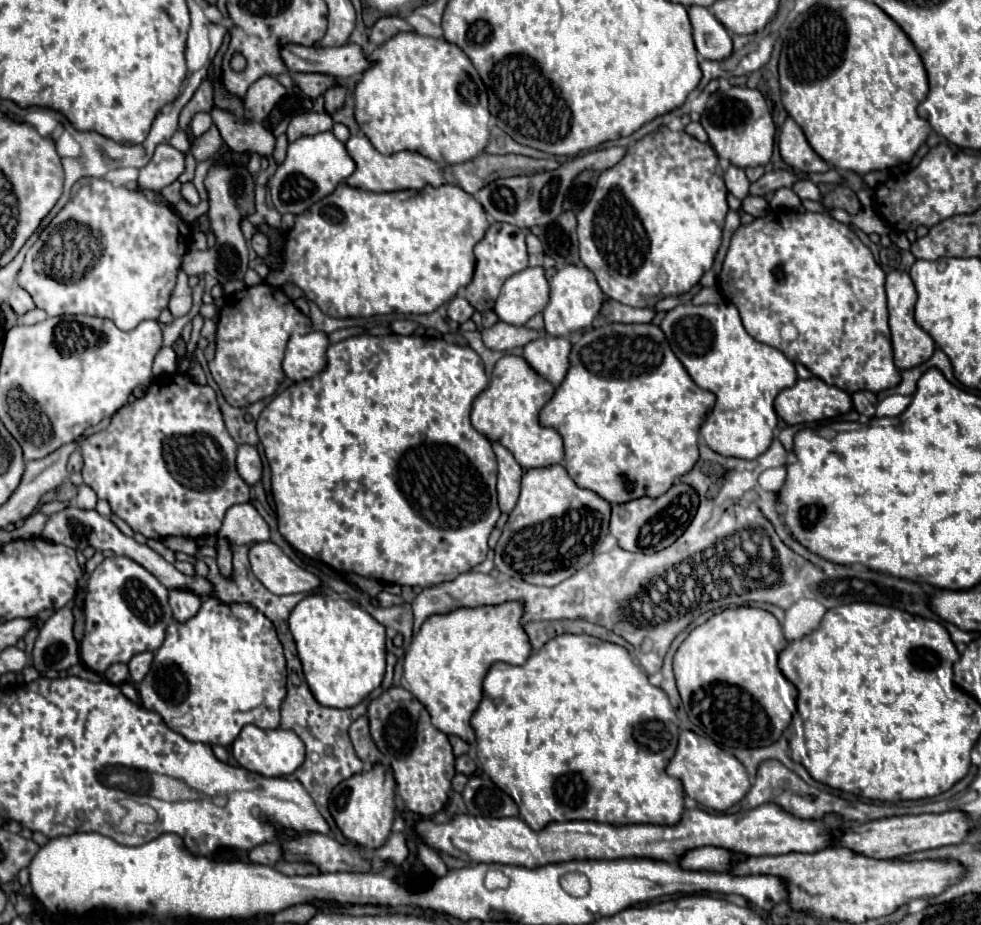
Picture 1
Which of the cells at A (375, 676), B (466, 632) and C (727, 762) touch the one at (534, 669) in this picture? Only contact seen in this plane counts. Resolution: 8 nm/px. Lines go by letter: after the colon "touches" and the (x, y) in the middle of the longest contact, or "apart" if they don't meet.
A: apart
B: touches (482, 691)
C: touches (669, 762)

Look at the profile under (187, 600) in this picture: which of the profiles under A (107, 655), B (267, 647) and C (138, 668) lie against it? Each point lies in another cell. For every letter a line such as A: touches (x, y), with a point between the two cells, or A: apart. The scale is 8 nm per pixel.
A: touches (170, 605)
B: touches (190, 617)
C: apart

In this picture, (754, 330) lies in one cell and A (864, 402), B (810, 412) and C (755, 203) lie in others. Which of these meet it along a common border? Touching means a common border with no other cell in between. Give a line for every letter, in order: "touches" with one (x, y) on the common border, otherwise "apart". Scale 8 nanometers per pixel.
A: touches (864, 389)
B: touches (832, 385)
C: touches (762, 215)

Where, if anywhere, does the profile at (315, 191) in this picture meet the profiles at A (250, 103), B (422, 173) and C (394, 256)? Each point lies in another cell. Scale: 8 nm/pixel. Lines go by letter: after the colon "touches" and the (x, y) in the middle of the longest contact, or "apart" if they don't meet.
A: apart
B: touches (352, 160)
C: touches (320, 199)

